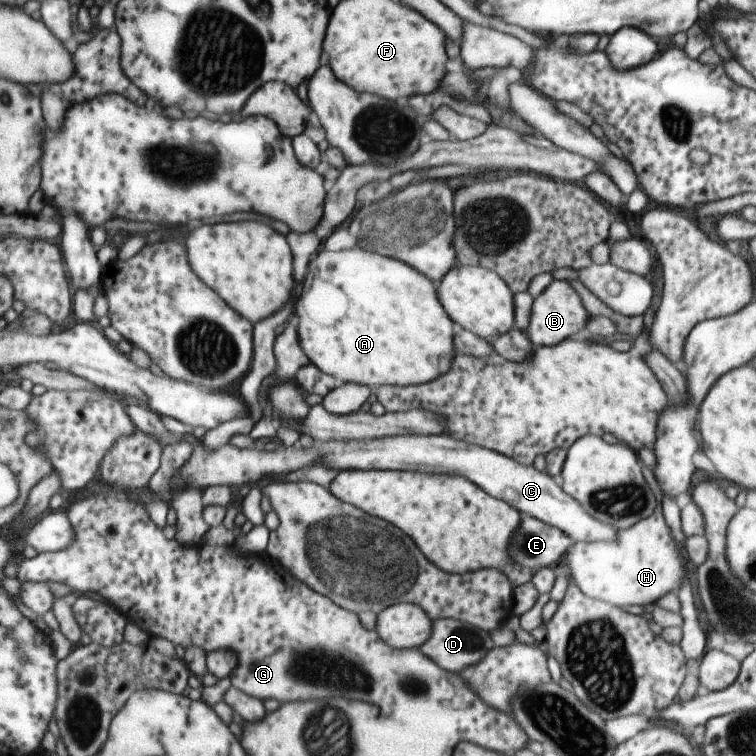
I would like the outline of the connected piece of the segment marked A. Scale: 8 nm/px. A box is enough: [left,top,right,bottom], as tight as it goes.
[293,245,457,389]

